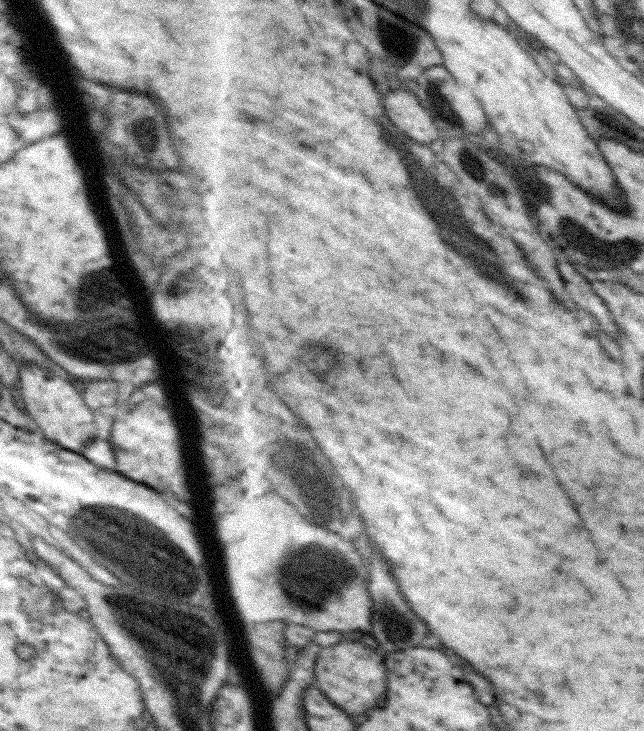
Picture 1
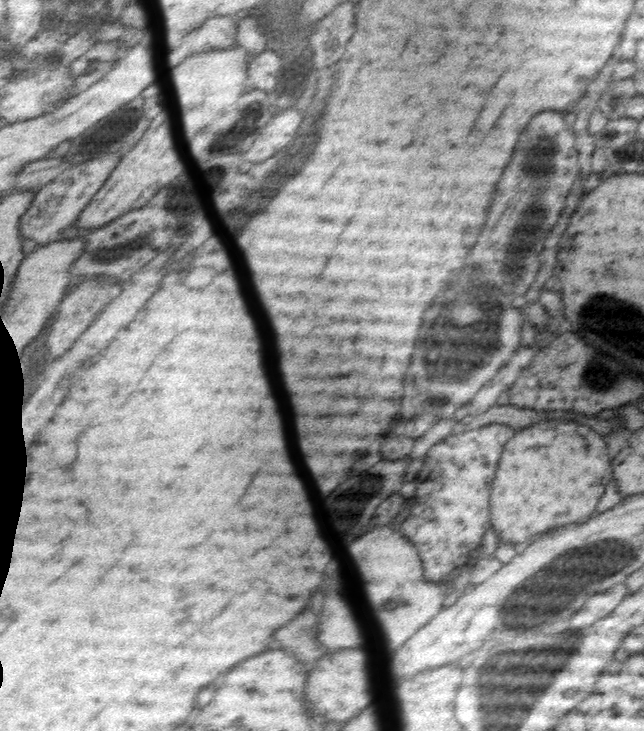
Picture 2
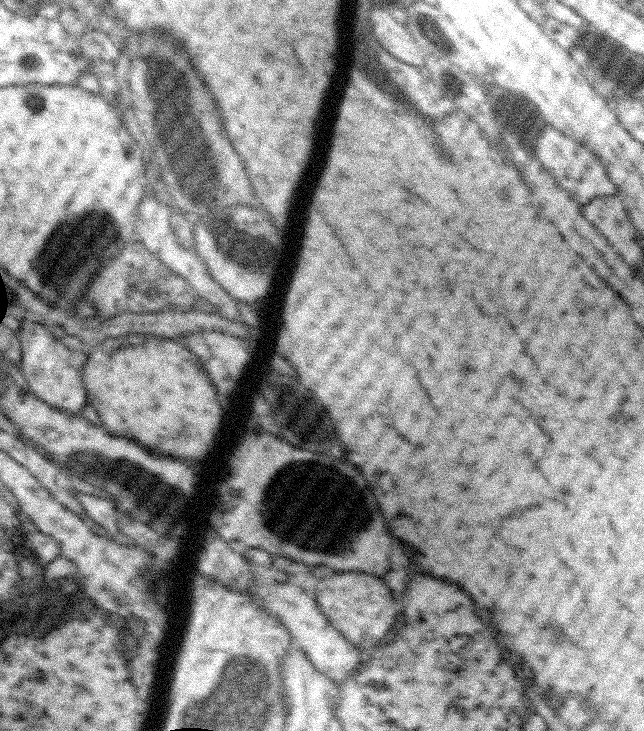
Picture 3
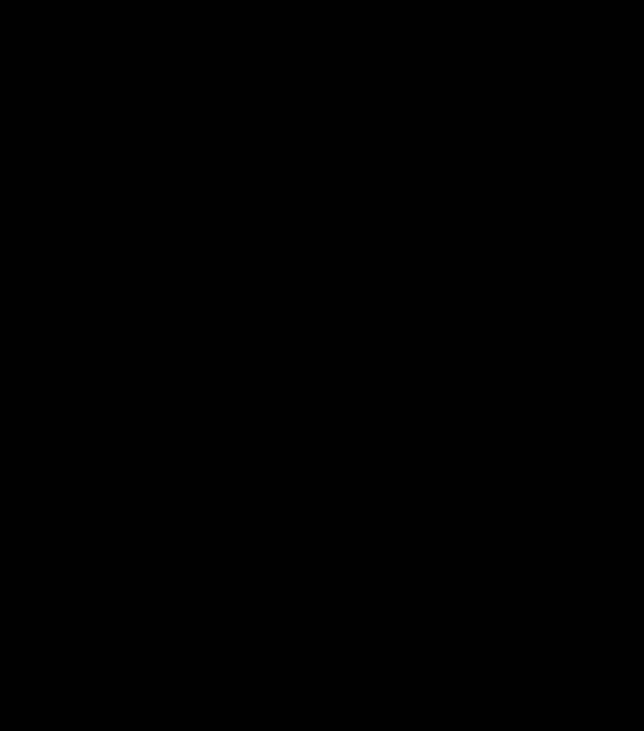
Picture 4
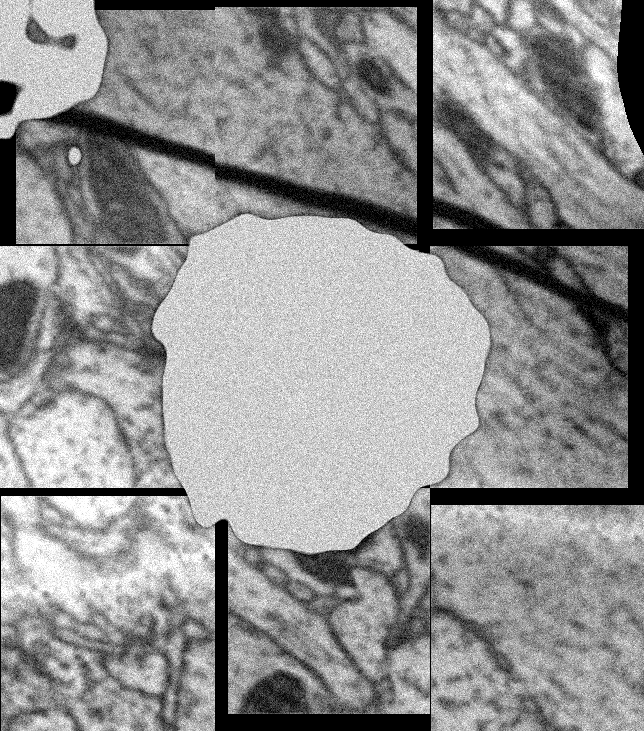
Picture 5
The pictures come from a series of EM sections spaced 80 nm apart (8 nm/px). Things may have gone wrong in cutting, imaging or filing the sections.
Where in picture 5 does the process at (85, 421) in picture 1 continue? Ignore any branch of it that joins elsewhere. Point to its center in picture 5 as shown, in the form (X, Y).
(133, 599)

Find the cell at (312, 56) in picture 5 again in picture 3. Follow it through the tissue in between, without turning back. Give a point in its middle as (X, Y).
(394, 36)

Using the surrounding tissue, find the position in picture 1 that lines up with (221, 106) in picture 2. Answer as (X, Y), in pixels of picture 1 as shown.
(457, 76)

